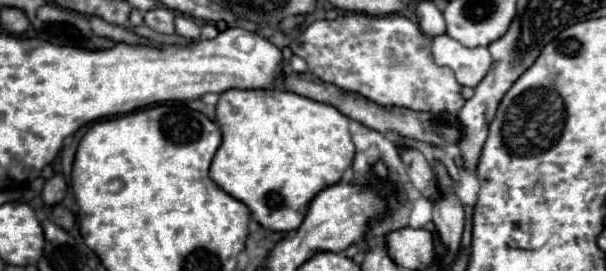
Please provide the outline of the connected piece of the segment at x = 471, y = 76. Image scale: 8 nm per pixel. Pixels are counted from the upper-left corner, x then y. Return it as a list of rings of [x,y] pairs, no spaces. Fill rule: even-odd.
[[[447,35],[433,37],[433,57],[437,65],[449,67],[465,87],[475,87],[491,69],[491,53],[487,47],[469,49]]]

